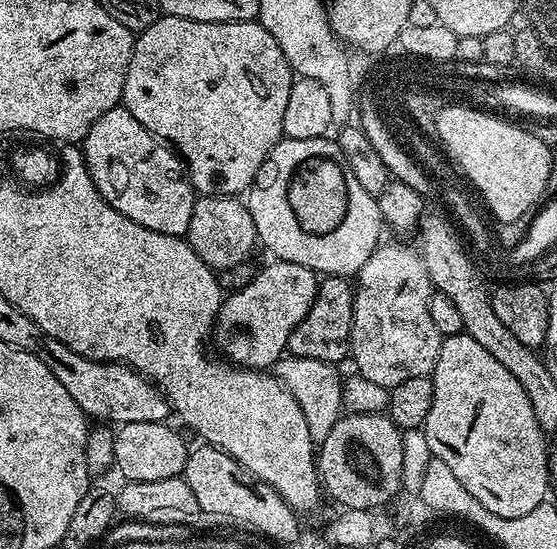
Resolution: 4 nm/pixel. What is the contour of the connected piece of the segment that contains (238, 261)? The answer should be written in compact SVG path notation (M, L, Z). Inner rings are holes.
M199 194L194 200L192 221L188 221L184 238L196 257L200 257L200 261L204 261L204 265L208 265L216 273L228 273L243 266L254 247L259 246L256 225L252 221L249 206L233 195Z

